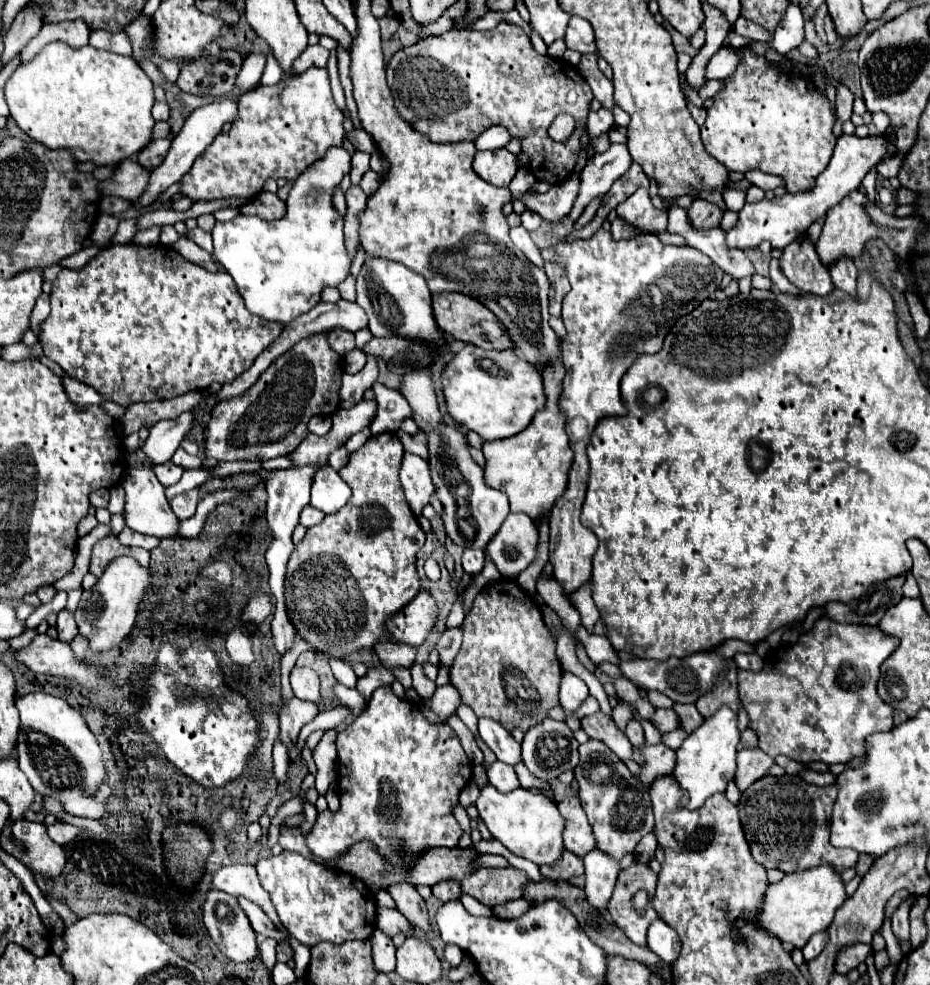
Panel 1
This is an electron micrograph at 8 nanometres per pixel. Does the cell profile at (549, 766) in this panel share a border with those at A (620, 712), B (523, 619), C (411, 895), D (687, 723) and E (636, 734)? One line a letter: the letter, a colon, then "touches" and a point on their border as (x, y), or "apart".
A: apart
B: touches (536, 725)
C: apart
D: apart
E: apart

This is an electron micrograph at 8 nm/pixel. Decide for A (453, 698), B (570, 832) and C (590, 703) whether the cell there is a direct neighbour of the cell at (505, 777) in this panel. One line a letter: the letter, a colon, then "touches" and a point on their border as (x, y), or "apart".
A: apart
B: apart
C: apart

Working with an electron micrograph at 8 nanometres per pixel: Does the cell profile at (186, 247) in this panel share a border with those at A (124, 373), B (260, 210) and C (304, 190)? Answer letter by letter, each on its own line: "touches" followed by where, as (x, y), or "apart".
A: touches (192, 262)
B: apart
C: touches (216, 261)

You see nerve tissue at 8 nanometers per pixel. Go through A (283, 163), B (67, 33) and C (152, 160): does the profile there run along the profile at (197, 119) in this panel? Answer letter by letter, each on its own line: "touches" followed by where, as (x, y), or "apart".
A: touches (200, 154)
B: apart
C: touches (165, 156)

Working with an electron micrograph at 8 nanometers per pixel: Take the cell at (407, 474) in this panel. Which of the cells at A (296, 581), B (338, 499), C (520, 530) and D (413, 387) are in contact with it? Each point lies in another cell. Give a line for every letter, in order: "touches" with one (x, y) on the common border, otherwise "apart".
A: touches (402, 488)
B: apart
C: apart
D: touches (431, 476)

